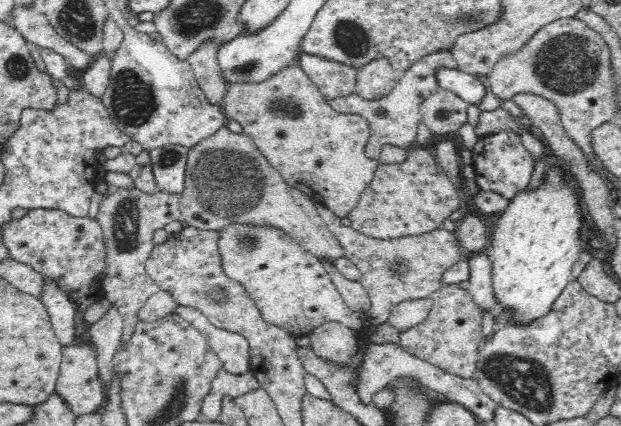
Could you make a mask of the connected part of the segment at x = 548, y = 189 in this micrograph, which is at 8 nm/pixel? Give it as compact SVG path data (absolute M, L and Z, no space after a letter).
M552 161L551 166L546 167L544 173L544 183L535 191L521 191L518 195L510 201L510 205L507 206L502 212L501 217L497 219L497 224L492 228L491 240L489 243L492 245L492 252L489 253L489 256L492 261L492 284L493 290L495 291L495 297L497 299L497 303L499 303L500 310L504 309L505 311L509 311L511 313L511 317L507 323L528 323L529 321L533 321L533 319L539 319L543 317L543 315L547 315L555 301L562 295L562 292L566 289L567 284L573 279L571 276L571 269L573 269L573 265L575 265L575 261L579 257L579 253L583 251L583 248L586 248L586 242L584 238L584 219L581 215L581 205L579 204L579 195L577 194L577 186L575 186L575 182L573 182L573 178L571 178L571 174L567 167Z

